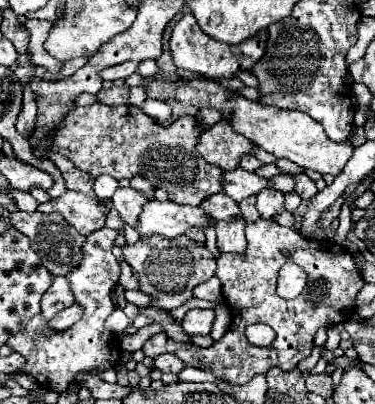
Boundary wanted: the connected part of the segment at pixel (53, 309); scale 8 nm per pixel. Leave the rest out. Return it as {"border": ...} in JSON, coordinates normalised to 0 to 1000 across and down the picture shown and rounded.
{"border":[[[147,686],[136,710],[125,715],[125,725],[115,730],[115,755],[109,755],[109,785],[120,795],[131,795],[147,775],[157,775],[163,765],[184,760],[200,750],[195,740],[195,725],[189,725],[189,710],[179,710],[179,691],[173,686]]]}

